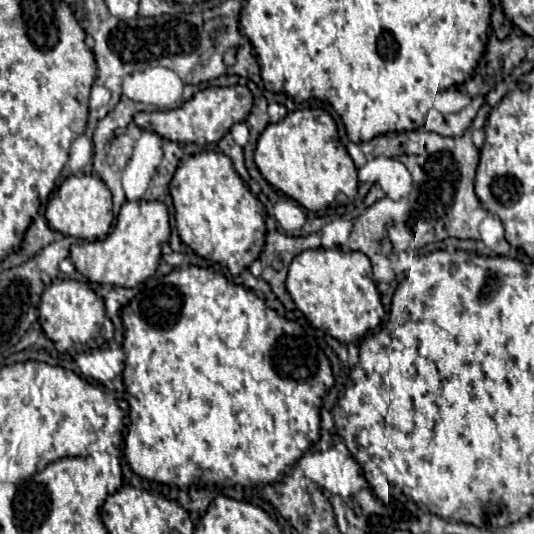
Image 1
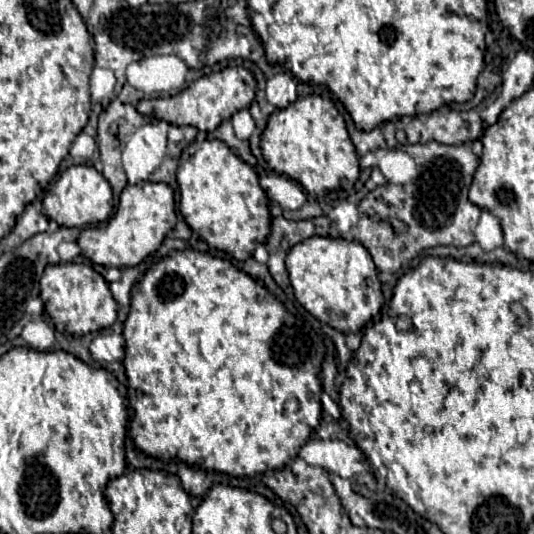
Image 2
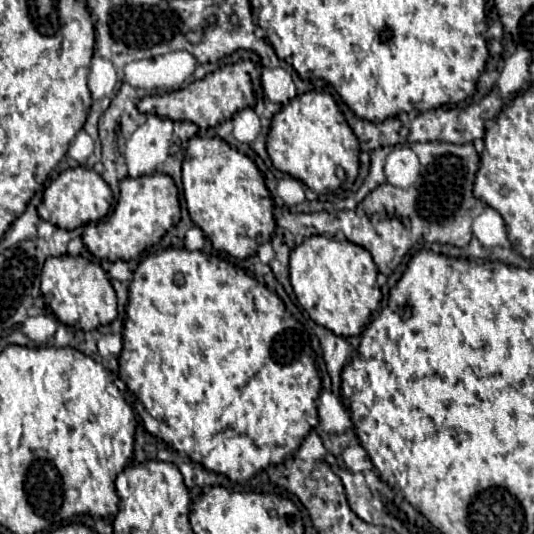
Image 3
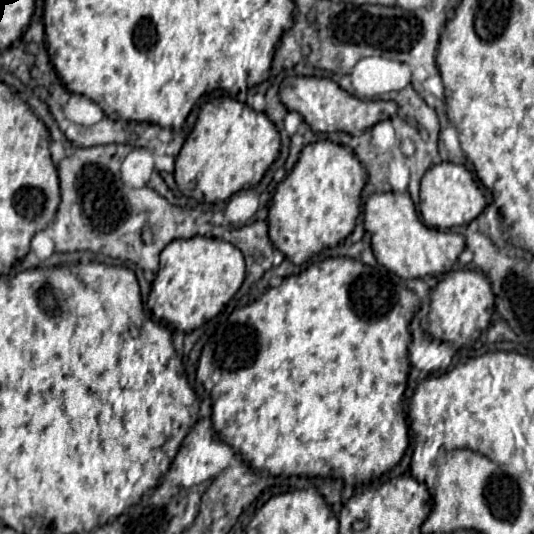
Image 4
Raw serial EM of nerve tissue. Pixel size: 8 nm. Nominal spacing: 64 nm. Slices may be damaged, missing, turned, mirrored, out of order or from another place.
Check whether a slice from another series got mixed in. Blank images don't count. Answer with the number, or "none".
none

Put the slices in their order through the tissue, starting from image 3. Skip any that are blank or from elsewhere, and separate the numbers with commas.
3, 2, 1, 4

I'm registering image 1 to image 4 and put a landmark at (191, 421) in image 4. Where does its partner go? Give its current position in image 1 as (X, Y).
(341, 432)

